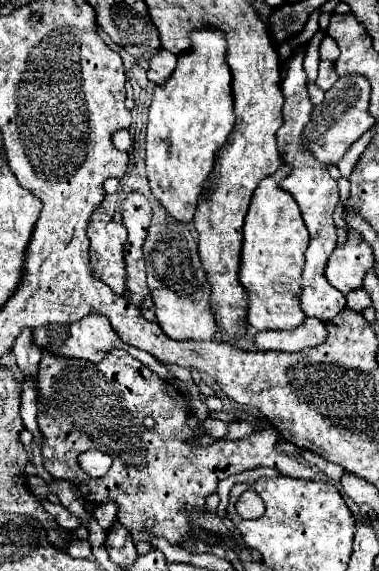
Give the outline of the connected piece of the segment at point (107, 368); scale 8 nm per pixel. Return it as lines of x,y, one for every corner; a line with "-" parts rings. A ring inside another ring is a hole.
114,349
106,353
106,359
100,363
90,363
86,359
68,359
52,355
50,351
42,351
42,361
38,369
38,429
44,437
42,441
42,457
44,467
50,471
52,477
62,477
66,481
72,481
82,497
88,503
106,503
108,499
118,503
118,523
122,523
130,533
134,541
150,541
152,537
164,537
172,545
178,545
180,539
186,539
192,535
190,531
190,509
202,509
204,501
210,493
216,491
218,481
248,471
256,467
274,467
280,469
282,475
288,477
300,477
300,479
316,479
316,469
298,463
294,457
288,457
284,453
276,451
278,433
274,427
266,427
258,433
252,433
246,439
238,441
224,441
218,439
208,447
190,447
186,441
194,437
194,431
186,425
188,407
186,399
178,389
160,379
154,371
150,371
146,365
142,365
138,359
128,355
122,349
-
150,415
156,425
154,429
144,427
144,417
-
86,449
98,449
114,459
110,471
104,477
88,477
82,467
78,465
78,455
-
156,517
156,525
148,531
144,531
146,519

